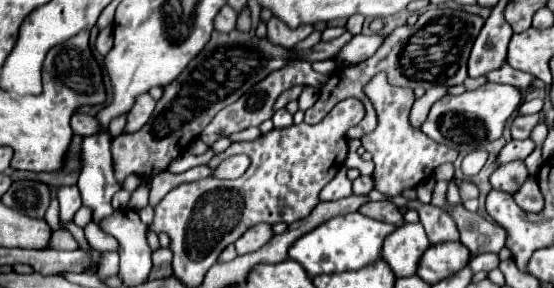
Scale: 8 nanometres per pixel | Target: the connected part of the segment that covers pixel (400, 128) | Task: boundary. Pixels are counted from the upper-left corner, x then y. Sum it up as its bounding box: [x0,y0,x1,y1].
[362,74,458,198]

